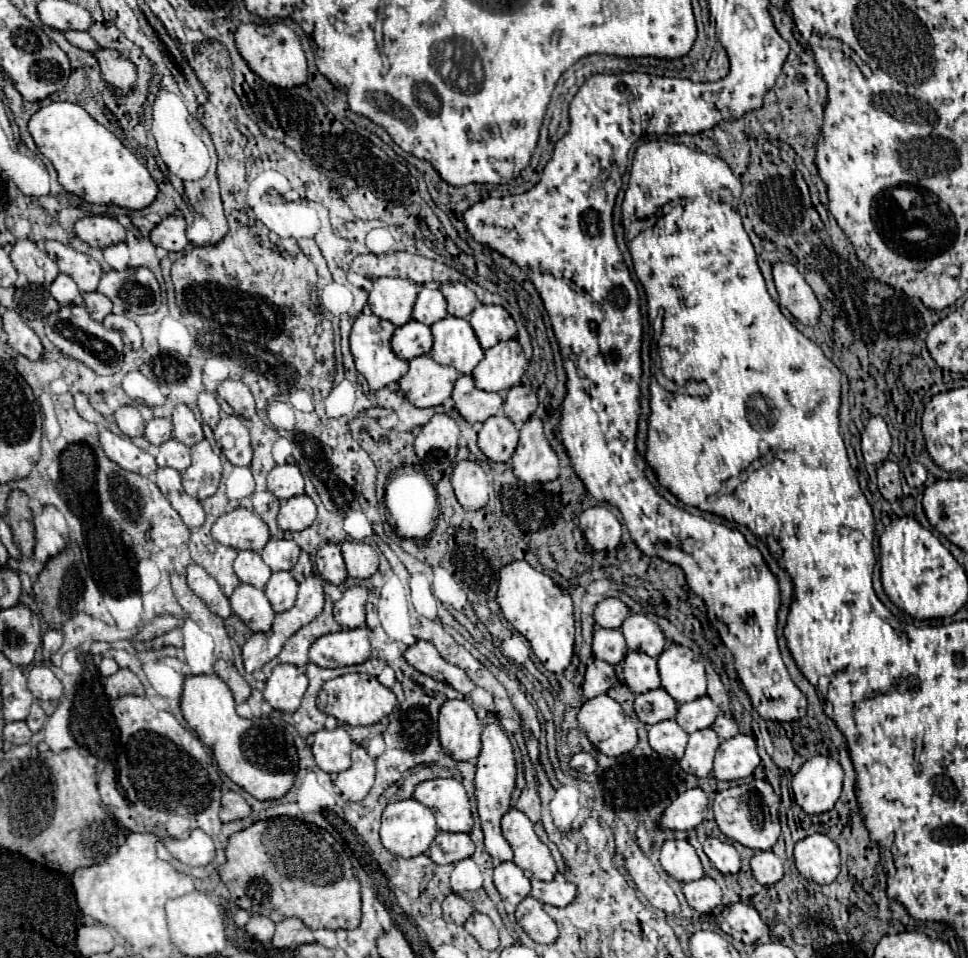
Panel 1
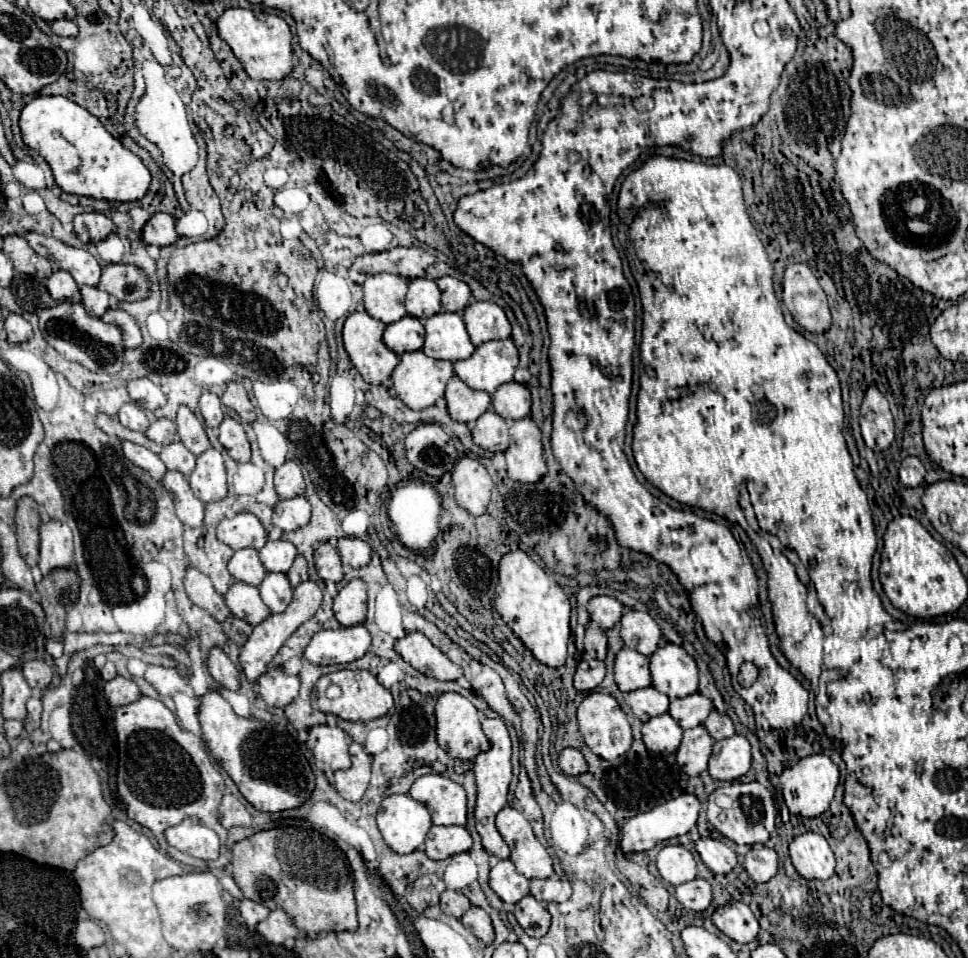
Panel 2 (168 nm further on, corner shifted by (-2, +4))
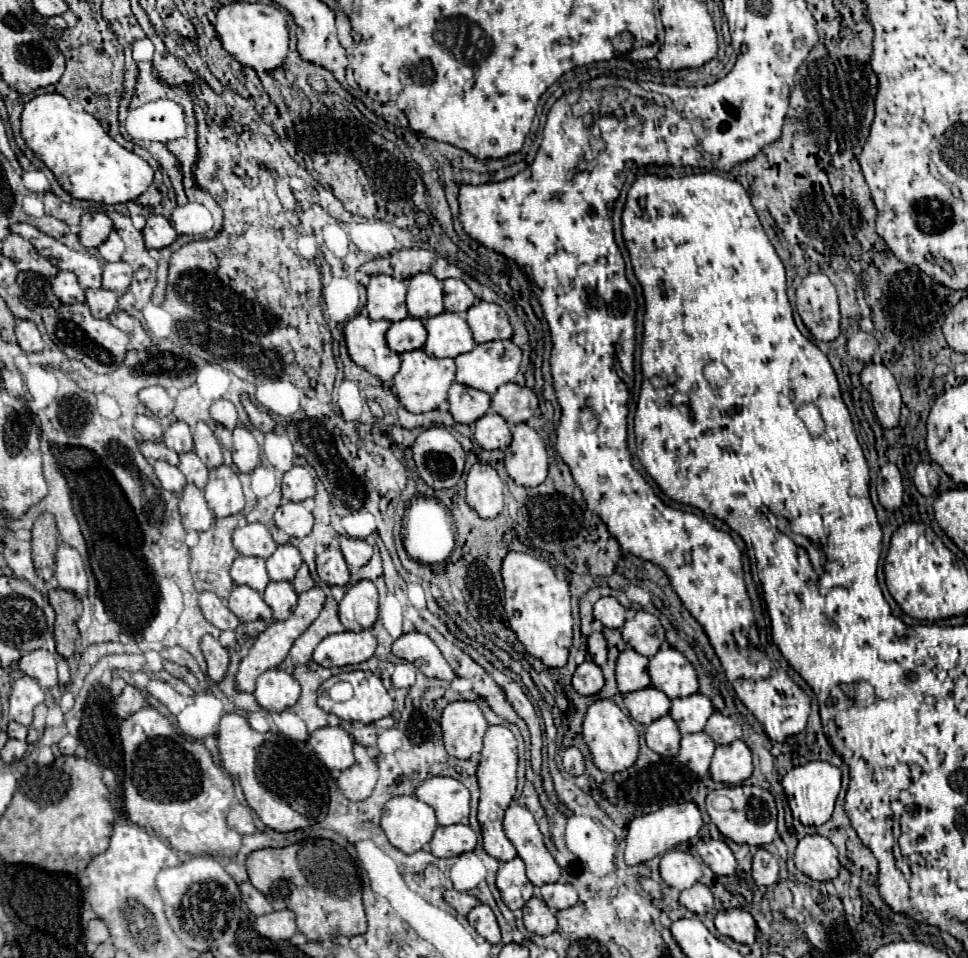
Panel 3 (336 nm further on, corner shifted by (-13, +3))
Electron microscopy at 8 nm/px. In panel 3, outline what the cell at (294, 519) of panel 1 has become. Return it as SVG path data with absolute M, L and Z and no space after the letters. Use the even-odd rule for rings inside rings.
M284 502L274 514L274 522L288 536L304 538L312 530L314 516L302 502Z

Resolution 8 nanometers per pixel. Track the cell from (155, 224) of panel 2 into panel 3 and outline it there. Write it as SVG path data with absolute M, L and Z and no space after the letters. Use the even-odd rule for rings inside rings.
M148 216L146 226L142 230L146 248L166 248L176 240L176 230L172 228L170 220L164 216Z

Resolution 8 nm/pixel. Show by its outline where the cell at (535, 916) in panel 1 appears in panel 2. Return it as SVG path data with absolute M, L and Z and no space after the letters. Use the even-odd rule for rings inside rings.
M527 895L523 897L517 905L515 905L515 911L513 911L515 919L519 921L519 925L523 927L523 931L529 935L529 937L545 937L547 931L549 931L549 925L551 925L551 915L549 911L545 909L543 903L539 903L533 895Z

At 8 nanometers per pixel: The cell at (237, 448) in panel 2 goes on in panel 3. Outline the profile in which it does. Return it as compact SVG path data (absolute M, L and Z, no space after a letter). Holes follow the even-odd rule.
M238 426L234 430L234 450L232 460L240 472L252 472L260 464L260 448L250 430Z

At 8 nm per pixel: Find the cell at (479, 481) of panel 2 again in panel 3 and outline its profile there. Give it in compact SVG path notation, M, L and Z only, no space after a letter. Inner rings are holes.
M474 464L466 478L466 502L480 518L496 518L502 512L502 480L490 464Z

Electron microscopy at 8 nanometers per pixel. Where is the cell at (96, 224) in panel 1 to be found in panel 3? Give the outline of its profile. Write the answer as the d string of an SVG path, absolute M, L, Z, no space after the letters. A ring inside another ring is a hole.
M102 212L84 214L80 220L80 232L78 232L80 244L84 248L98 248L108 238L112 228L114 228L114 224L106 214L102 214Z

